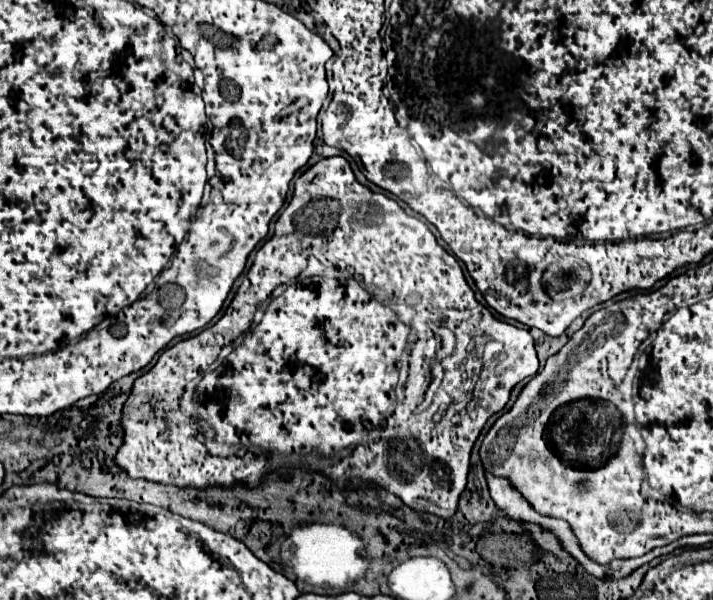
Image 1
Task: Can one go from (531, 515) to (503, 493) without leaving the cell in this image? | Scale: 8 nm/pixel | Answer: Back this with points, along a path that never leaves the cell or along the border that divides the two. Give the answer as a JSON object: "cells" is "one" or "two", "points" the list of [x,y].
{"cells":"one","points":[[515,506]]}

